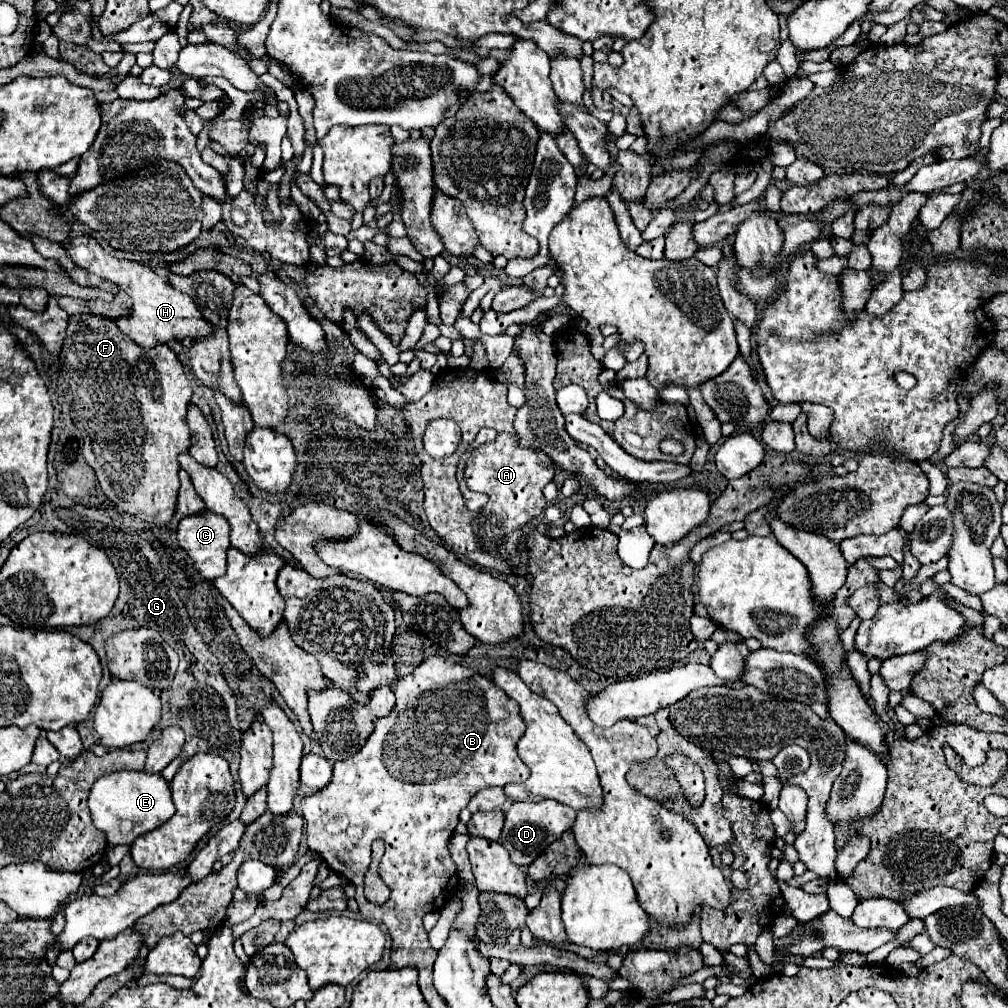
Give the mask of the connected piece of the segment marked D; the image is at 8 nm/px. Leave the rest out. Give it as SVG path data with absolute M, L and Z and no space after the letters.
M541 801L541 803L513 803L505 811L505 827L501 833L501 843L505 843L507 851L511 851L511 861L519 867L527 867L535 861L541 851L555 839L559 839L565 831L569 831L575 823L577 813L571 807L565 807L557 801Z

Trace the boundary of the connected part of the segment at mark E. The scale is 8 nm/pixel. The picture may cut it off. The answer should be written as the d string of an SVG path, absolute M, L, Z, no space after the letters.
M117 771L95 781L89 793L89 811L93 825L107 837L111 845L131 845L139 835L145 835L175 815L169 783L161 773Z

